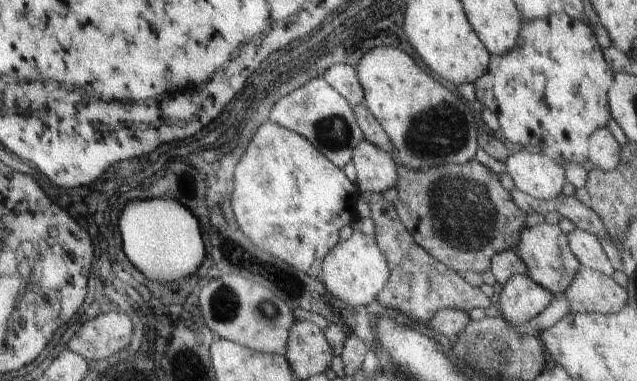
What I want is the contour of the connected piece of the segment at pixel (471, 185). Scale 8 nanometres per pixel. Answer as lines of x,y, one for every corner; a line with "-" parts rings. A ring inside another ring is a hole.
474,157
461,164
442,164
431,168
420,170
409,170
404,166
397,165
397,179
396,179
397,197
392,202
393,208
397,213
398,219
410,234
410,237
420,246
432,259
443,263
448,269
454,270
459,274
464,271
473,271
481,274
483,271
489,269
490,258
502,250
514,250
517,244
520,230
525,226
526,214
520,210
514,202
510,199
510,194
507,189
504,189
500,183
497,173
489,170
484,165
477,162

